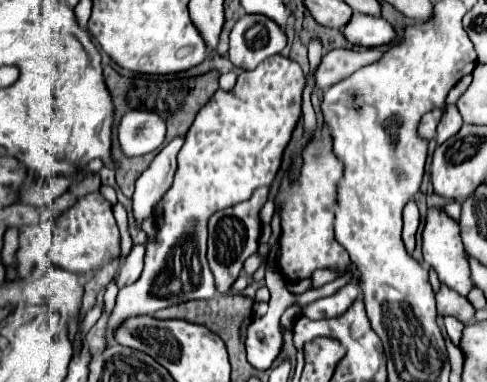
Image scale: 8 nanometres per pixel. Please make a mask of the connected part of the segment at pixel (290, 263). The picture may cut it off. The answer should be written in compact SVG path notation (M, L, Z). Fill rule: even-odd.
M322 127L320 137L316 135L302 151L304 165L300 179L292 185L288 185L288 179L284 177L280 193L276 197L276 207L280 207L282 217L282 257L278 261L278 267L286 281L298 281L310 277L316 269L330 267L342 271L350 259L346 249L336 241L334 237L334 209L336 209L336 183L342 177L342 163L332 153L332 139L326 129Z

